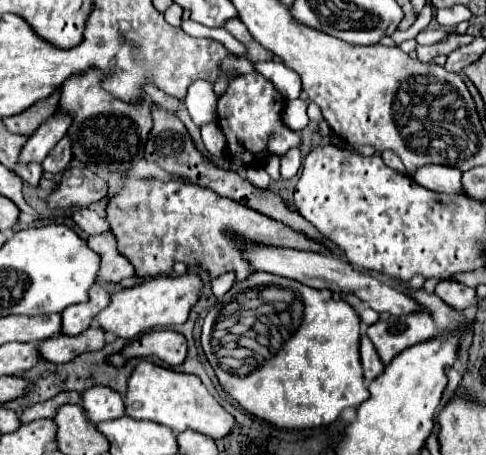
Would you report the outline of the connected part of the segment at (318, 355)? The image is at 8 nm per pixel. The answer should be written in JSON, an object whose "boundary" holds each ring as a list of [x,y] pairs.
{"boundary":[[[256,272],[244,282],[238,282],[236,292],[248,290],[250,286],[294,286],[304,305],[302,322],[282,348],[248,376],[224,372],[216,362],[212,346],[204,340],[202,346],[206,358],[224,392],[230,394],[248,414],[282,430],[328,426],[346,406],[360,406],[368,398],[368,388],[364,386],[362,366],[358,360],[360,318],[354,308],[344,300],[332,300],[330,290],[316,290],[268,272]]]}

